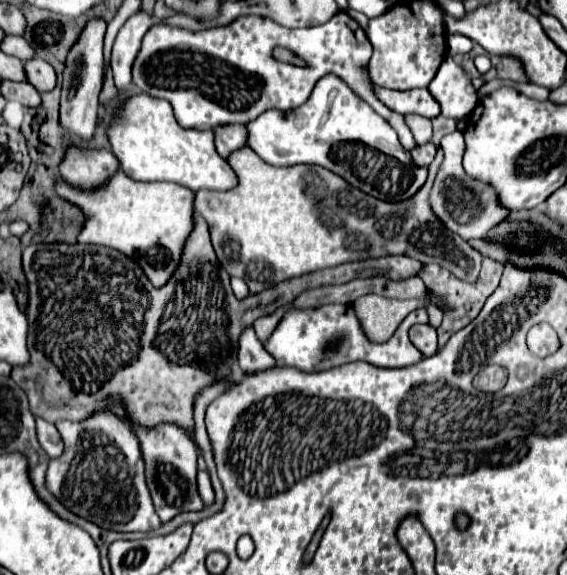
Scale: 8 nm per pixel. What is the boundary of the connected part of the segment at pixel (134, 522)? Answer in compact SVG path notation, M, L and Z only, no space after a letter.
M95 411L79 423L63 419L57 421L55 427L63 437L65 449L61 457L49 461L45 485L71 513L111 531L153 531L161 525L145 485L145 467L139 455L139 441L135 439L135 435L131 435L129 427L123 421L119 421L113 413Z

